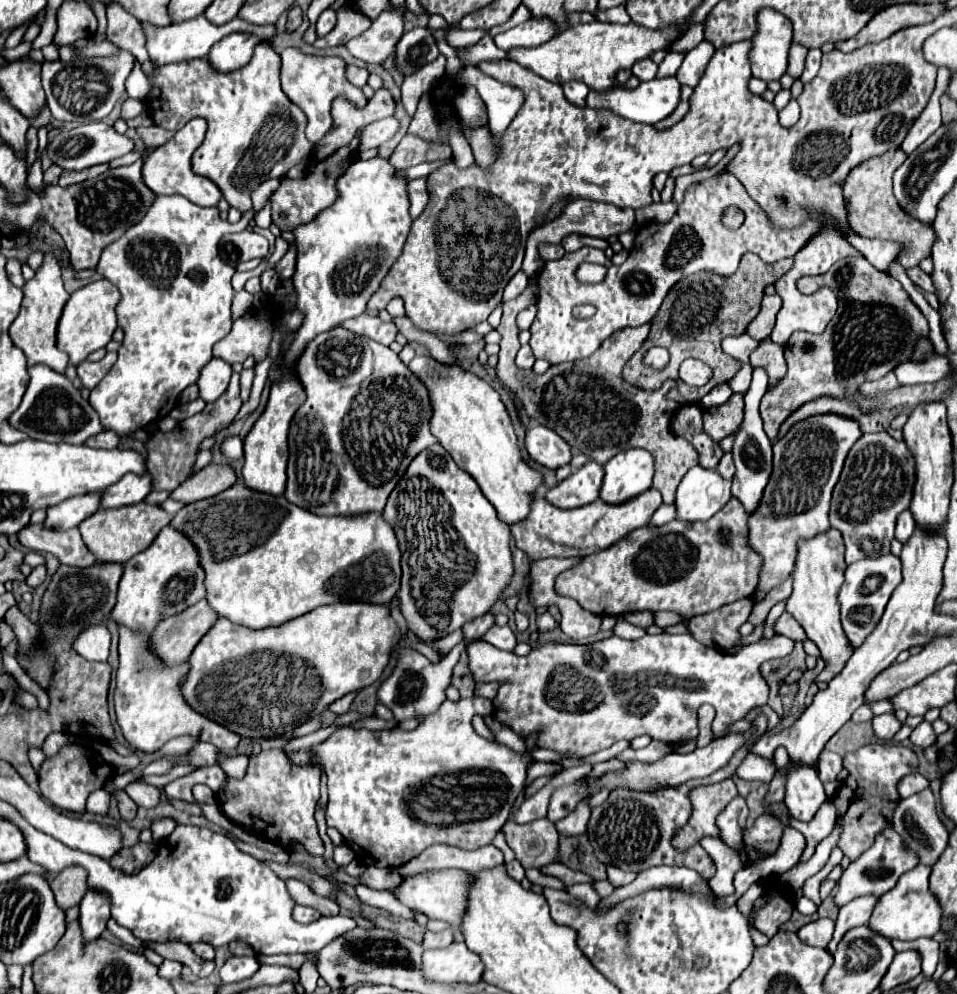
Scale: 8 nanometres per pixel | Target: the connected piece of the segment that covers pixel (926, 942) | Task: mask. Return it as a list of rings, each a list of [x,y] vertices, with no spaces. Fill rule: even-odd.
[[[921,938],[921,940],[913,940],[913,942],[901,942],[901,940],[893,940],[891,942],[893,948],[897,952],[903,950],[917,950],[923,956],[923,974],[927,978],[933,976],[937,962],[939,962],[939,942],[933,938]]]

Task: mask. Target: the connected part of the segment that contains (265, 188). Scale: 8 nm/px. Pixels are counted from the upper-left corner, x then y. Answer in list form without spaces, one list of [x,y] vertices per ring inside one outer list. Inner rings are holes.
[[[267,180],[253,192],[253,212],[257,214],[269,200],[269,196],[279,188],[279,180]]]

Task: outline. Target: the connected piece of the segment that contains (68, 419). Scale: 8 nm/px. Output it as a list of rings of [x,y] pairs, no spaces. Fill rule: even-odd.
[[[45,366],[29,368],[29,388],[19,404],[17,412],[9,416],[9,424],[21,432],[27,432],[29,438],[43,442],[69,442],[69,444],[85,444],[89,436],[95,436],[105,430],[101,426],[97,412],[91,408],[89,400],[81,396],[81,392],[71,384],[71,380],[63,374],[53,372]]]

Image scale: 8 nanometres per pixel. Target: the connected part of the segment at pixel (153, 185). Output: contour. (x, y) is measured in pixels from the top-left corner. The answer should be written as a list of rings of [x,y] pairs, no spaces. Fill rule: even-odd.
[[[197,117],[190,120],[182,129],[163,146],[157,146],[145,160],[143,160],[143,180],[145,186],[155,194],[155,196],[173,196],[181,194],[189,198],[189,202],[199,204],[199,206],[217,206],[221,200],[221,194],[217,192],[217,186],[211,180],[205,180],[203,176],[197,176],[191,170],[191,156],[193,152],[202,144],[207,131],[205,119]]]

